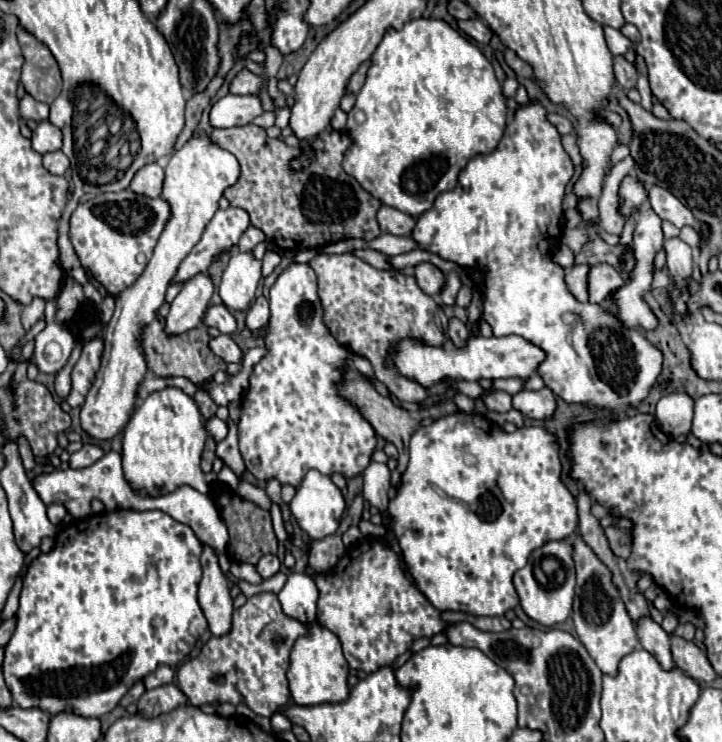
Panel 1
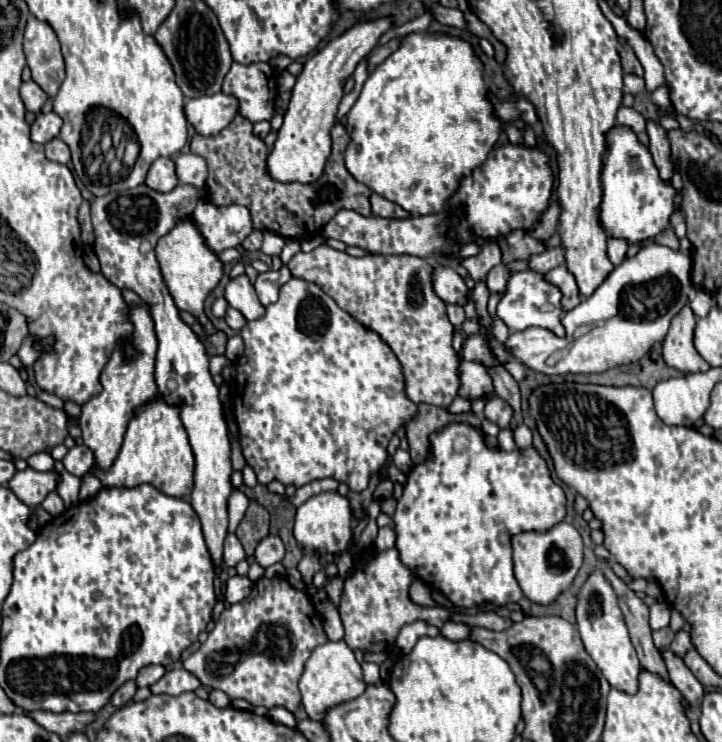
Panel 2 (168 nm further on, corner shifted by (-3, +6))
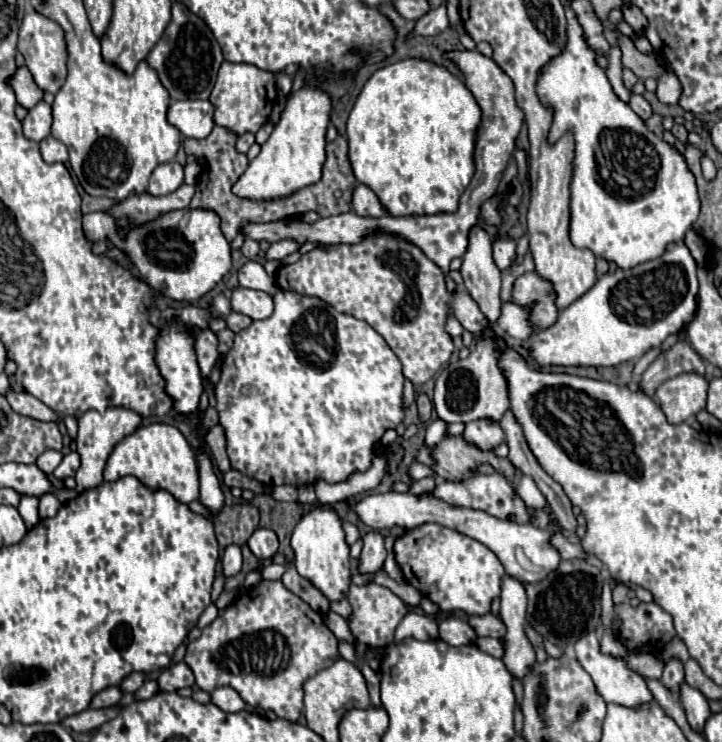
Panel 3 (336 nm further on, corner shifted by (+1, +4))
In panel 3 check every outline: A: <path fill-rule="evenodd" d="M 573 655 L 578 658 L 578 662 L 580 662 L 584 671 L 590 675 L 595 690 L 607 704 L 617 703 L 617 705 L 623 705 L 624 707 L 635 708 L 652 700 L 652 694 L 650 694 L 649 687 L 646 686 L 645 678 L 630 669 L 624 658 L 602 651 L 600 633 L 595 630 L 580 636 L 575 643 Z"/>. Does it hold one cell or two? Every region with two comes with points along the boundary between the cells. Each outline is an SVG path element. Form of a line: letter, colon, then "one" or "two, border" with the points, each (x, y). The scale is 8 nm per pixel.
A: one

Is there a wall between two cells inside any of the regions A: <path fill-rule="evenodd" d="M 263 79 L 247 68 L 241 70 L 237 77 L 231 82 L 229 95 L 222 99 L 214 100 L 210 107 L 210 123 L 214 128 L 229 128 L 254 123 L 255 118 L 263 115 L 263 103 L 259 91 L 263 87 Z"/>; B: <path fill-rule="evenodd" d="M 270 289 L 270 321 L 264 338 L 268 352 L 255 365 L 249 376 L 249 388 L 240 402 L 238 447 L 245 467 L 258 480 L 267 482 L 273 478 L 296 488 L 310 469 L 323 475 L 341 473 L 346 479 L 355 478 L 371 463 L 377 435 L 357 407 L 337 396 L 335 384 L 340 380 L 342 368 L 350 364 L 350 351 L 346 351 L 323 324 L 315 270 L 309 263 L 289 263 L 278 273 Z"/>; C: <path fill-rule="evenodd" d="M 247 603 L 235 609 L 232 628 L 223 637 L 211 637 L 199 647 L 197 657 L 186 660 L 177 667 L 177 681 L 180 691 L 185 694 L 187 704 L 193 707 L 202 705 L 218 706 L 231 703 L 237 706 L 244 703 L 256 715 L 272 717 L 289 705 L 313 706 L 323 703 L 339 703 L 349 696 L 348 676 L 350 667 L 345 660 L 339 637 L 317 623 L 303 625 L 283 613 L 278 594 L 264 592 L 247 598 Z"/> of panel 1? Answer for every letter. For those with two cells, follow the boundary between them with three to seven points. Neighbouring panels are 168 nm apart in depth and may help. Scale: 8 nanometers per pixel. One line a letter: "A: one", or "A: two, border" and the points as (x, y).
A: two, border (230, 92), (244, 94), (258, 94)
B: one
C: two, border (308, 626), (294, 641), (287, 660), (285, 675), (291, 700)

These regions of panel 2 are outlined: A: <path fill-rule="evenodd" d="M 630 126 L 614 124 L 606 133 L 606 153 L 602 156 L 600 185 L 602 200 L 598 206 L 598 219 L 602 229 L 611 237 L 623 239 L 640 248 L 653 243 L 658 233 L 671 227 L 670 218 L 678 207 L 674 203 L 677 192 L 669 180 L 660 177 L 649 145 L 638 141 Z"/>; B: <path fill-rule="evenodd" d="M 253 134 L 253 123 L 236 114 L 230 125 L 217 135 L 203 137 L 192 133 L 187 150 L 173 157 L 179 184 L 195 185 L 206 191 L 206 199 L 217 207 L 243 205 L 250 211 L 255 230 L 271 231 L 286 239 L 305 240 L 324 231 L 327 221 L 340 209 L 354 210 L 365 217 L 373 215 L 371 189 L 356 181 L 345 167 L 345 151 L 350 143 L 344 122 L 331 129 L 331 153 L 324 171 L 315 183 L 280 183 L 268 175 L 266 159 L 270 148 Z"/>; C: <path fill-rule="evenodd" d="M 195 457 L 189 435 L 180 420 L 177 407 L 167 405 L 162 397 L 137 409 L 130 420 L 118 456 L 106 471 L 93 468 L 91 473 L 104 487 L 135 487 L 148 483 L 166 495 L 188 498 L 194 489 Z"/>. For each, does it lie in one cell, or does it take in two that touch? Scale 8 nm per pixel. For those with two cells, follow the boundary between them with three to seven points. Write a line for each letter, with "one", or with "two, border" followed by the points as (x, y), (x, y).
A: one
B: two, border (186, 150), (199, 155), (206, 164), (207, 173), (204, 188)
C: one

